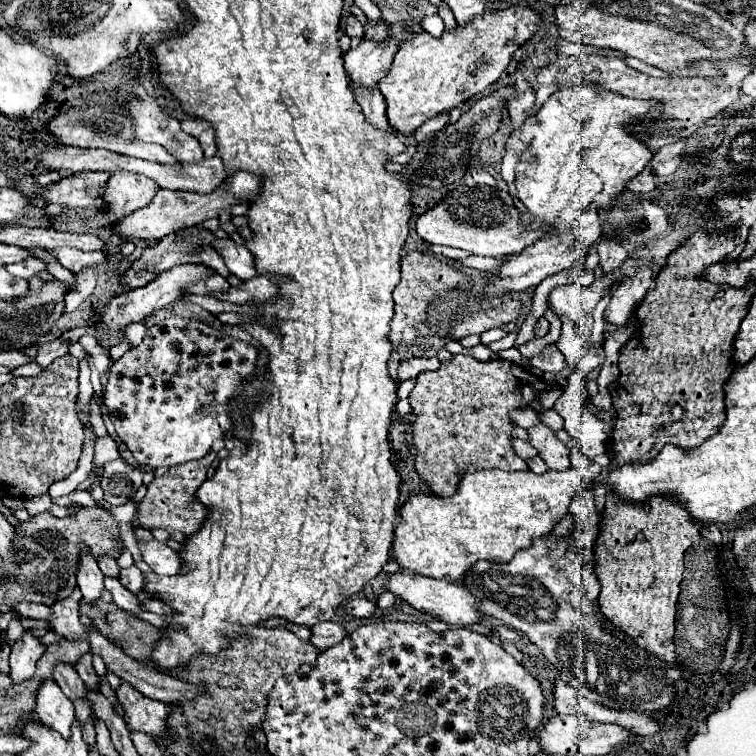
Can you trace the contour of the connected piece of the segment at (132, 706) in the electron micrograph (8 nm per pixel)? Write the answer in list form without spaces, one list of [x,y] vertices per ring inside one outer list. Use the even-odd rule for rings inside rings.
[[[121,683],[121,687],[117,689],[117,699],[125,709],[123,719],[131,731],[143,731],[155,737],[169,733],[167,729],[163,729],[167,727],[165,723],[171,713],[169,703],[153,701],[129,687],[129,683]]]

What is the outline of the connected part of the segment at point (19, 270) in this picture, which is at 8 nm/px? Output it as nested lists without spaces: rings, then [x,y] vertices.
[[[27,257],[25,261],[21,263],[11,263],[11,265],[5,265],[5,269],[15,275],[15,277],[23,277],[23,279],[31,279],[35,277],[39,271],[45,271],[45,265],[41,259],[35,259],[35,257]]]

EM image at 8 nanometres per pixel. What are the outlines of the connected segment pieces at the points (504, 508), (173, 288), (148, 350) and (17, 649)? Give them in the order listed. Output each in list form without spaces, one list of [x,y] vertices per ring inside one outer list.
[[[591,463],[585,471],[547,471],[547,473],[503,473],[485,469],[463,473],[451,497],[411,495],[399,507],[399,523],[391,551],[403,571],[425,577],[459,581],[461,575],[479,559],[511,561],[515,551],[529,547],[533,537],[551,533],[555,523],[569,511],[571,499],[585,483],[599,479],[601,467]]]
[[[183,265],[183,267],[173,267],[171,271],[165,271],[163,275],[159,275],[155,281],[151,281],[149,285],[145,287],[139,287],[139,289],[133,289],[133,291],[125,291],[117,297],[113,297],[103,313],[101,313],[101,319],[95,323],[95,339],[97,343],[109,351],[113,345],[119,345],[123,339],[125,339],[125,329],[131,325],[131,323],[137,323],[137,321],[143,321],[147,319],[149,315],[153,315],[155,311],[167,307],[169,303],[173,303],[179,295],[183,295],[183,287],[199,281],[199,279],[205,279],[207,275],[211,275],[209,267],[205,265]]]
[[[171,317],[161,325],[149,327],[143,343],[111,365],[105,405],[119,439],[141,465],[149,465],[153,469],[201,459],[211,449],[213,441],[223,439],[225,433],[231,431],[233,421],[227,413],[227,403],[233,393],[239,391],[239,383],[255,371],[255,357],[255,347],[245,341],[227,339],[203,321]]]
[[[25,631],[23,639],[17,641],[17,645],[13,645],[13,649],[11,649],[9,679],[13,683],[21,683],[21,681],[29,679],[29,675],[35,673],[35,665],[37,665],[39,657],[43,655],[43,651],[45,651],[45,645],[41,645],[35,635]]]

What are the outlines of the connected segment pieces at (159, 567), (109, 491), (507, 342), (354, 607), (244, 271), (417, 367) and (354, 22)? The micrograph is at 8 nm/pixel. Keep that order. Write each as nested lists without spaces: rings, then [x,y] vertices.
[[[137,539],[137,545],[139,545],[143,561],[155,573],[159,573],[159,575],[175,575],[175,571],[179,571],[179,563],[183,563],[183,559],[179,559],[179,553],[175,553],[165,543],[159,543],[157,539],[149,539],[149,541]]]
[[[122,458],[105,463],[103,468],[101,489],[103,489],[105,501],[109,501],[111,505],[127,503],[143,483],[141,471],[135,471]]]
[[[518,330],[509,332],[506,337],[501,340],[490,343],[488,347],[494,352],[498,353],[499,351],[509,349],[514,346],[515,339],[518,335]]]
[[[353,599],[347,611],[349,611],[353,617],[363,619],[363,617],[373,615],[373,613],[375,613],[375,609],[377,609],[377,605],[375,605],[375,603],[371,603],[369,599]]]
[[[215,239],[211,245],[221,255],[225,267],[233,275],[237,275],[243,281],[251,279],[255,275],[255,267],[251,267],[251,255],[243,245],[237,245],[231,239]]]
[[[409,357],[409,359],[405,359],[405,361],[399,363],[397,377],[399,377],[399,381],[413,379],[413,377],[417,377],[423,371],[435,369],[437,365],[439,365],[437,357]]]
[[[349,15],[345,19],[345,33],[351,37],[361,37],[363,39],[363,25],[359,23],[359,19],[355,15]]]

